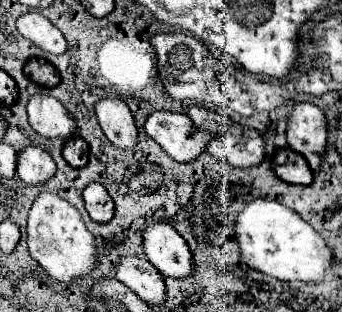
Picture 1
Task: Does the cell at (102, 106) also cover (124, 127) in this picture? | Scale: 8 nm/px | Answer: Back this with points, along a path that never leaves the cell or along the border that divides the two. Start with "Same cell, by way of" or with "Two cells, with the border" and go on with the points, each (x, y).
Same cell, by way of (113, 115)

